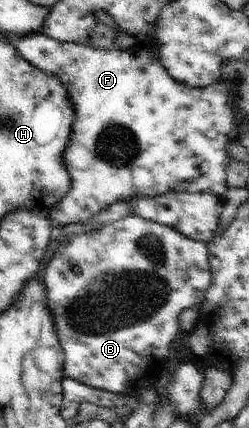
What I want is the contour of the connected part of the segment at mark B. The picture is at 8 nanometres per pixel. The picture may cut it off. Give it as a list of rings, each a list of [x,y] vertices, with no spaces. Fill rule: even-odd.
[[[127,216],[116,222],[105,224],[105,227],[101,227],[101,229],[81,233],[81,235],[73,235],[73,237],[67,237],[67,239],[63,237],[62,240],[59,240],[59,246],[42,272],[41,279],[45,283],[45,287],[47,287],[47,305],[49,305],[51,313],[53,313],[57,337],[59,337],[59,343],[61,343],[65,355],[64,375],[83,385],[119,393],[124,396],[141,396],[143,389],[158,386],[161,376],[164,374],[163,367],[165,367],[165,363],[169,359],[171,343],[180,333],[179,315],[185,309],[191,309],[191,307],[199,308],[201,303],[203,303],[207,289],[211,287],[212,275],[208,256],[208,243],[189,239],[179,233],[177,229],[173,229],[173,227],[147,221],[147,219],[139,216]]]

